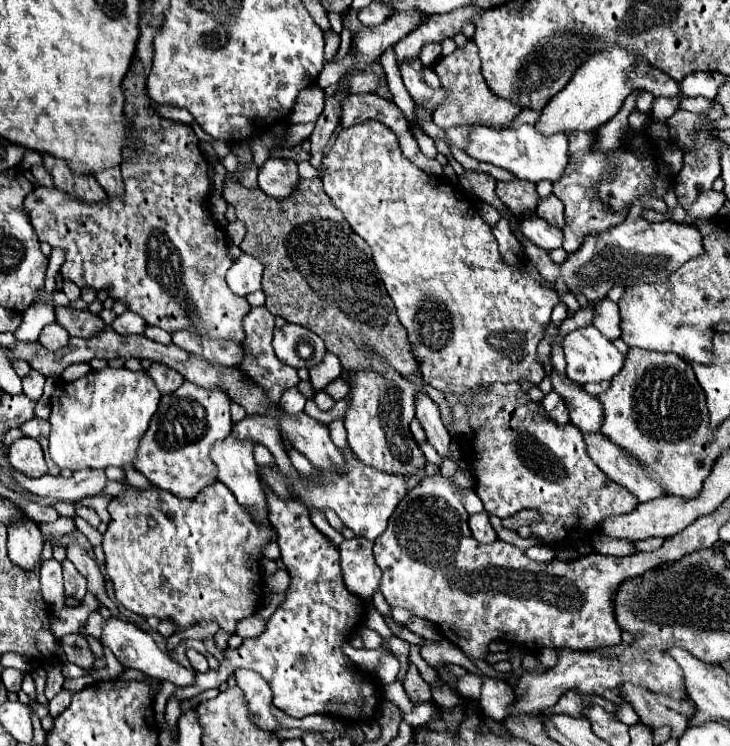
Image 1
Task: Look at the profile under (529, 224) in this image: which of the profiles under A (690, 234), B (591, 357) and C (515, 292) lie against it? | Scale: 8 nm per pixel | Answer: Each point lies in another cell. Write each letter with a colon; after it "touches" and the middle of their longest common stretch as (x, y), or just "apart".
A: touches (535, 245)
B: apart
C: apart

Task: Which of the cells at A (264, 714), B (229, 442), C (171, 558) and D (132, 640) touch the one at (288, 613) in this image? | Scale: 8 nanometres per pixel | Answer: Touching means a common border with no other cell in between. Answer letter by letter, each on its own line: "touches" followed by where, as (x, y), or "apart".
A: touches (262, 678)
B: touches (266, 500)
C: touches (275, 532)
D: touches (189, 684)

